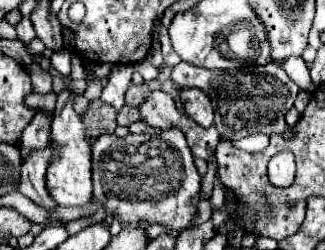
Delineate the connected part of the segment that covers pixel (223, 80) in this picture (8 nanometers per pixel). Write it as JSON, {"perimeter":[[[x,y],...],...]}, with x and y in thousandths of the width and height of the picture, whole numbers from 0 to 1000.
{"perimeter":[[[538,260],[526,316],[551,348],[612,348],[662,436],[662,508],[686,556],[748,556],[778,532],[871,540],[877,548],[877,452],[902,428],[920,372],[914,340],[883,308],[865,260],[766,260],[711,284],[649,284],[594,260]]]}

